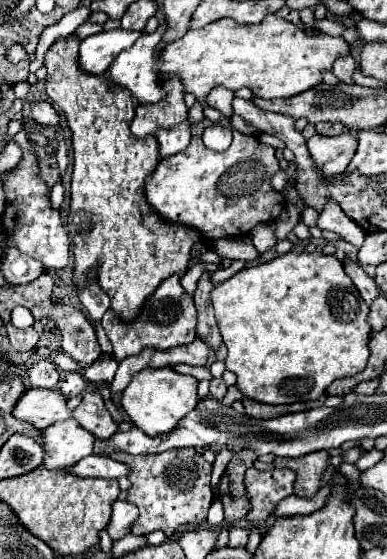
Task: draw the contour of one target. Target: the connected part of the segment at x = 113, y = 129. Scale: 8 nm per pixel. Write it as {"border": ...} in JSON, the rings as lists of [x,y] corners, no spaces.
{"border":[[[67,37],[67,39],[59,39],[45,55],[45,67],[47,67],[45,91],[49,99],[63,109],[69,129],[73,131],[75,163],[73,163],[73,179],[71,179],[71,211],[67,219],[69,235],[73,239],[73,255],[75,255],[73,287],[75,291],[87,287],[89,271],[95,269],[97,285],[111,299],[109,309],[121,321],[135,321],[135,317],[139,317],[143,309],[145,299],[159,287],[161,281],[165,281],[171,275],[179,275],[179,277],[185,275],[191,259],[189,255],[191,247],[201,239],[201,235],[195,229],[183,225],[167,225],[149,209],[143,187],[145,187],[145,179],[155,171],[155,165],[159,163],[157,141],[155,137],[145,137],[143,141],[137,141],[131,135],[129,125],[135,113],[135,103],[131,95],[125,93],[121,87],[111,89],[103,75],[95,77],[79,71],[77,51],[79,51],[79,41],[75,37]]]}

